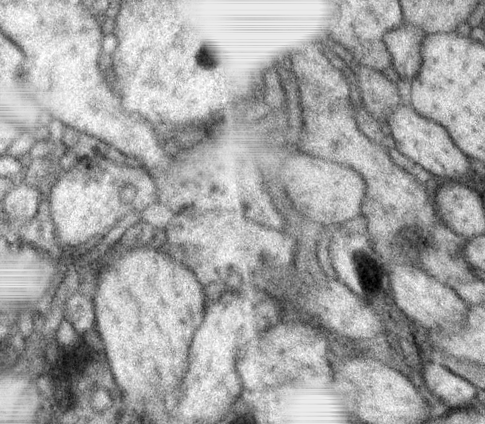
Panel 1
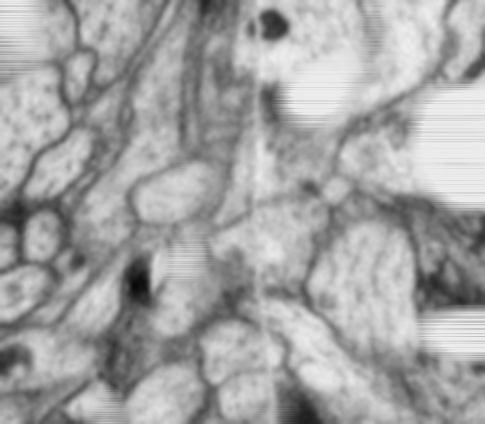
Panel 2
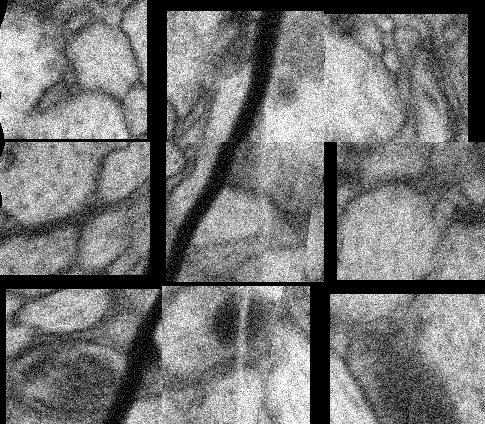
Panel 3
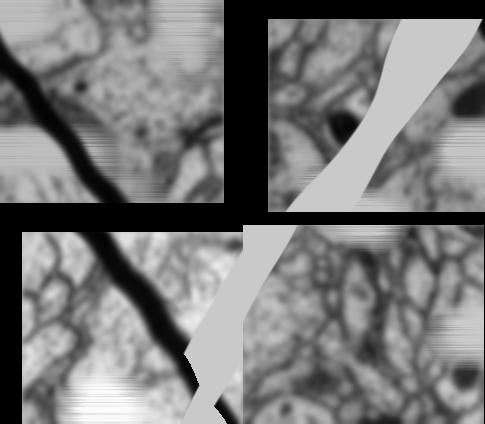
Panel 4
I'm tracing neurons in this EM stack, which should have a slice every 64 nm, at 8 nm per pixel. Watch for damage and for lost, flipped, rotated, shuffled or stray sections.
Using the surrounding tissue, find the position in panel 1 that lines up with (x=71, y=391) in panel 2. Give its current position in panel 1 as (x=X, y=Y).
(x=462, y=374)

